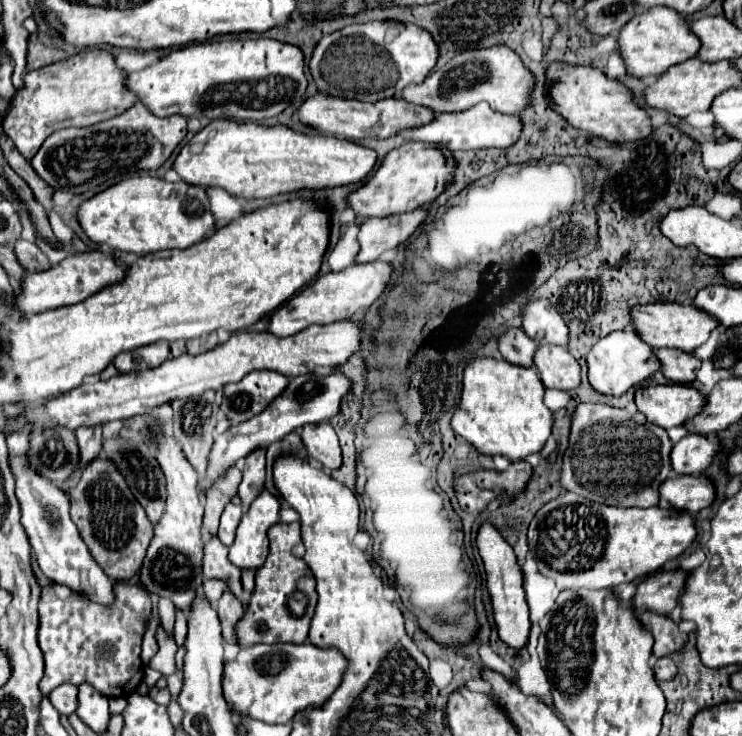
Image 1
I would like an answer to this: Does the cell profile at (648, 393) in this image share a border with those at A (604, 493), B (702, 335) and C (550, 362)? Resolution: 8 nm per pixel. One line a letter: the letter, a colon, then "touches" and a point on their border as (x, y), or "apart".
A: touches (649, 420)
B: apart
C: apart

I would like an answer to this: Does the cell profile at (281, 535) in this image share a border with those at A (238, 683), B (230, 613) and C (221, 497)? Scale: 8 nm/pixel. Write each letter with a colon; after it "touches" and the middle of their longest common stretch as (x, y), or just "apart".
A: touches (274, 643)
B: touches (236, 623)
C: apart

